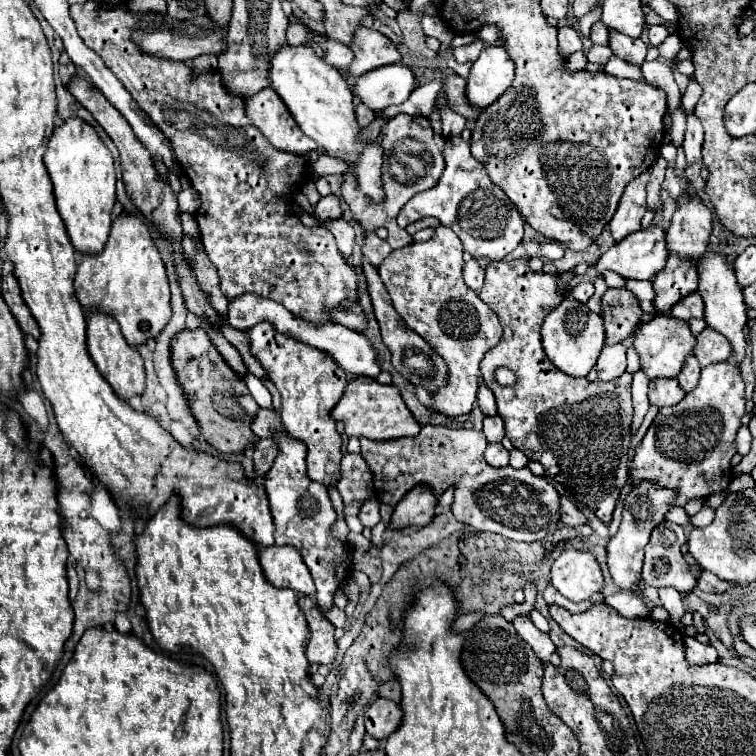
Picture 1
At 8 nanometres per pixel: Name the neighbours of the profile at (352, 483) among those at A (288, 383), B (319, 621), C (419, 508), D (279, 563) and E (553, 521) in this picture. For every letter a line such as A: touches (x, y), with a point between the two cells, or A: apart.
A: touches (339, 469)
B: apart
C: apart
D: apart
E: touches (370, 472)

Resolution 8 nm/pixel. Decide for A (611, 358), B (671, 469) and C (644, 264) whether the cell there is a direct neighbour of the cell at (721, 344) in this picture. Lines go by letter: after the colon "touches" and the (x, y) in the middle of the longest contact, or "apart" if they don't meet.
A: apart
B: touches (716, 362)
C: apart

